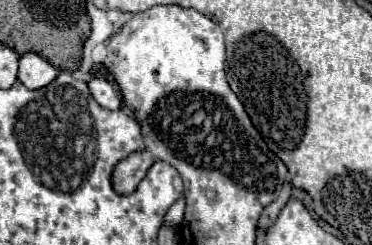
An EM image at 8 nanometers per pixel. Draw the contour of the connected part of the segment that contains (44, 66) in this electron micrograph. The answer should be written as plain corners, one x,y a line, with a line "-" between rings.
24,53
20,57
20,67
18,67
18,79
28,87
28,89
42,89
50,81
54,81
56,69
38,53

